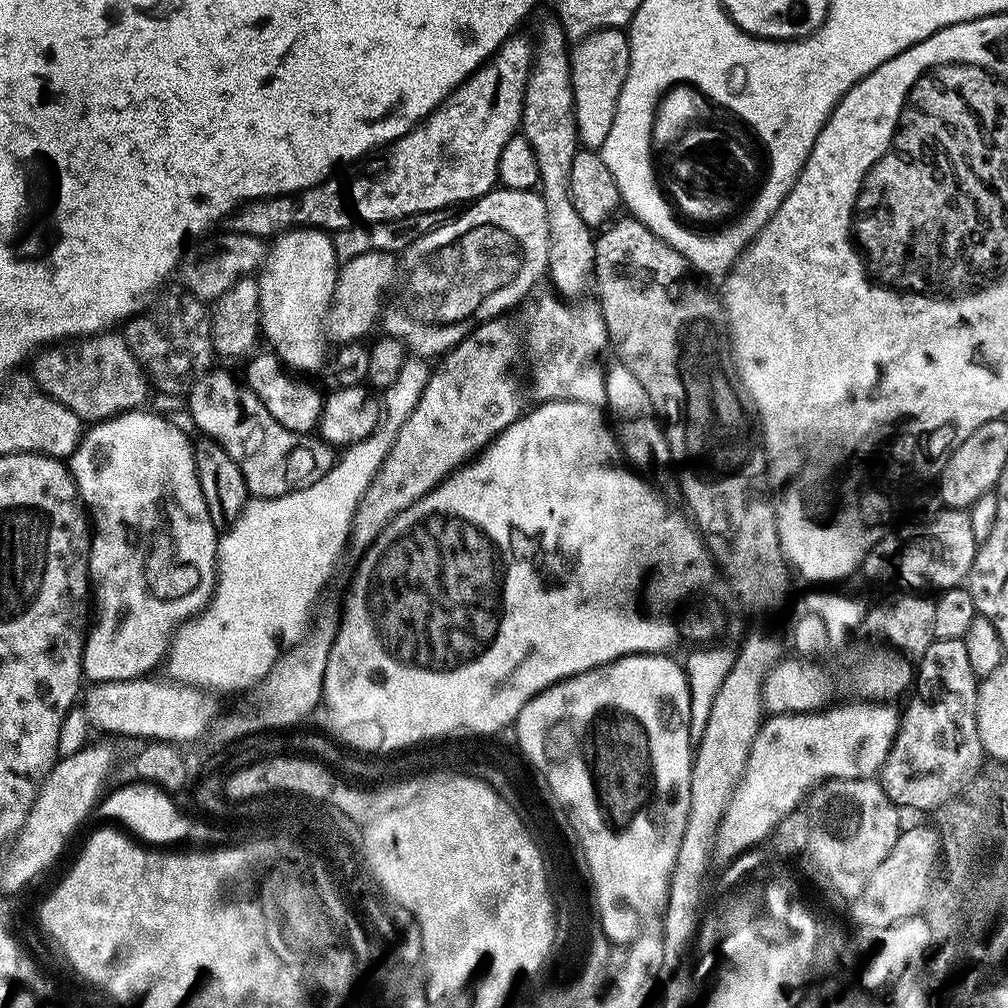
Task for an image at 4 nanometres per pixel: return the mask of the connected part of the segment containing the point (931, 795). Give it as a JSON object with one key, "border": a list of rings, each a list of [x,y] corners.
{"border":[[[933,639],[918,658],[912,696],[904,706],[895,740],[878,773],[884,793],[897,807],[931,811],[985,764],[976,718],[978,688],[963,640]]]}

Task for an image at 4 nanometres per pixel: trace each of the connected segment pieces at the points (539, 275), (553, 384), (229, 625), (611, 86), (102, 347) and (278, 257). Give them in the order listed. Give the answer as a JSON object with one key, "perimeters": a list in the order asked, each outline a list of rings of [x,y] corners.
{"perimeters":[[[[497,186],[486,195],[478,197],[477,200],[471,201],[463,210],[457,214],[453,220],[437,223],[436,227],[431,228],[428,232],[421,234],[410,247],[399,257],[398,267],[392,282],[392,287],[387,293],[384,306],[382,309],[382,328],[387,335],[398,338],[403,342],[409,353],[420,356],[433,356],[439,358],[444,353],[449,352],[462,338],[468,335],[477,324],[493,320],[496,316],[507,313],[514,304],[518,303],[540,279],[545,279],[548,271],[547,258],[547,224],[546,224],[546,207],[543,205],[541,193],[536,190],[510,190],[503,186]]],[[[549,290],[529,306],[528,321],[522,324],[522,344],[527,359],[532,359],[533,401],[578,400],[593,406],[605,403],[606,364],[600,359],[610,345],[610,335],[603,309],[595,299],[586,299],[569,302]]],[[[348,446],[343,449],[344,457],[337,459],[332,467],[322,476],[317,476],[312,483],[305,488],[297,488],[295,492],[288,492],[285,496],[261,500],[259,498],[249,499],[245,504],[240,517],[233,524],[229,524],[223,529],[216,545],[216,588],[212,591],[212,597],[199,616],[194,616],[181,624],[172,634],[171,641],[166,653],[166,665],[168,664],[167,675],[180,684],[188,684],[190,687],[201,688],[203,690],[215,690],[217,693],[224,692],[227,688],[244,688],[247,684],[255,685],[263,680],[264,676],[274,666],[274,662],[280,657],[282,646],[296,644],[310,627],[310,621],[314,616],[314,609],[317,607],[316,599],[320,596],[320,591],[328,584],[328,579],[332,576],[332,571],[336,568],[336,563],[340,560],[344,548],[348,544],[348,527],[352,524],[352,514],[356,509],[357,502],[362,498],[366,486],[374,475],[374,460],[368,456],[360,456],[359,447]]],[[[619,28],[598,29],[590,33],[570,52],[573,106],[576,109],[576,130],[585,149],[599,149],[606,140],[614,118],[618,94],[628,73],[628,38]]],[[[112,330],[45,347],[35,353],[31,364],[30,375],[36,384],[48,396],[62,401],[84,422],[108,420],[122,412],[139,409],[143,405],[140,403],[148,396],[148,373],[124,341],[123,335]]],[[[292,228],[288,232],[283,232],[280,236],[275,237],[275,239],[267,245],[266,255],[263,259],[262,267],[258,272],[258,283],[260,288],[260,331],[263,339],[265,340],[266,338],[270,343],[272,343],[273,350],[271,349],[271,351],[275,353],[277,357],[280,355],[281,358],[279,357],[279,359],[283,361],[285,365],[290,364],[292,367],[300,370],[316,370],[323,366],[324,355],[328,352],[328,344],[330,345],[329,337],[326,335],[326,321],[328,318],[328,307],[332,301],[334,286],[336,285],[337,271],[338,261],[336,259],[336,255],[334,254],[332,237],[327,231],[320,231],[319,228]]]]}

